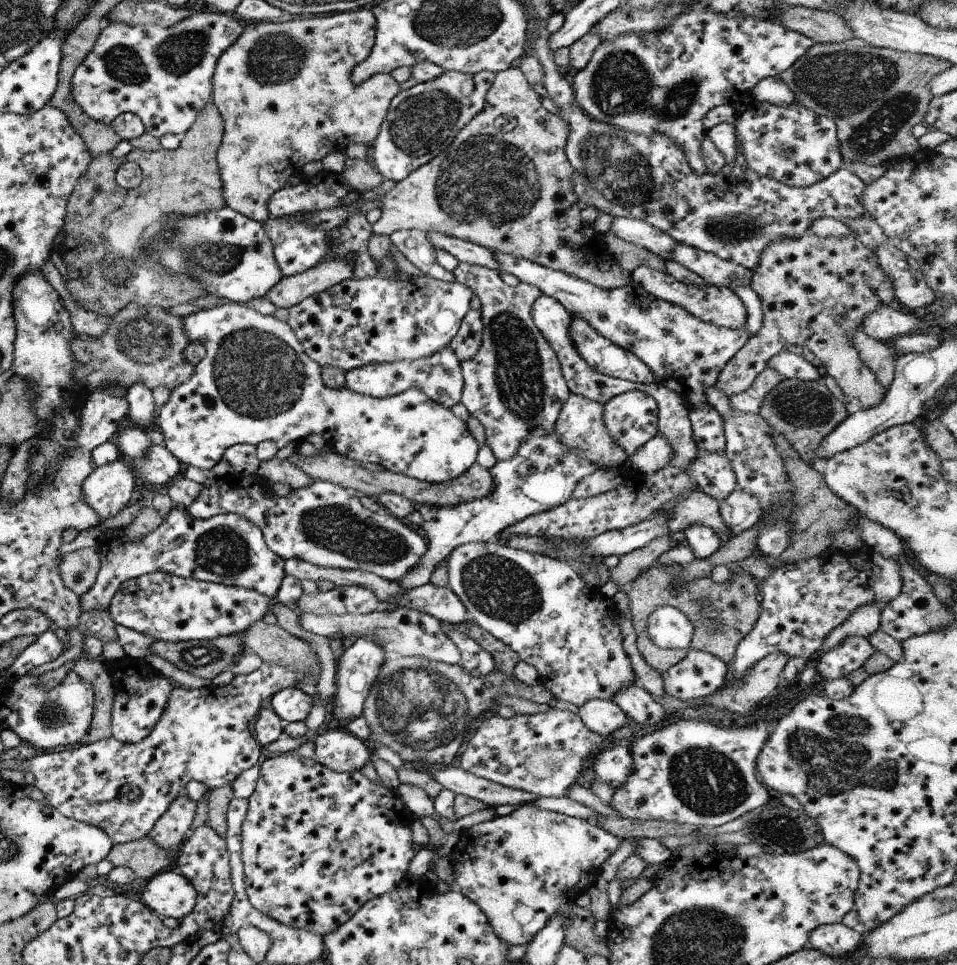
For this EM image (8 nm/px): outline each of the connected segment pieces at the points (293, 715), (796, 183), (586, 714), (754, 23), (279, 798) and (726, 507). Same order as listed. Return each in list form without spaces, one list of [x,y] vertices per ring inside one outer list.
[[[288,687],[276,692],[270,702],[274,712],[288,722],[305,721],[312,710],[312,696],[296,687]]]
[[[759,102],[736,118],[733,126],[747,166],[791,187],[812,186],[846,166],[834,119],[800,104],[787,107]]]
[[[612,699],[586,701],[579,708],[578,714],[592,732],[603,737],[631,723],[629,716]]]
[[[711,10],[690,11],[656,33],[626,33],[598,45],[590,62],[573,78],[574,98],[581,111],[592,120],[615,126],[626,133],[644,136],[660,133],[670,137],[684,148],[691,169],[703,175],[708,170],[701,153],[701,142],[706,138],[702,117],[711,108],[735,106],[746,100],[758,81],[782,74],[814,44],[810,37],[778,22],[752,17],[735,19]]]
[[[289,752],[286,756],[280,754],[262,762],[254,792],[248,799],[247,813],[241,826],[241,859],[244,869],[245,891],[255,909],[276,919],[283,925],[304,929],[324,938],[327,934],[336,932],[339,926],[350,920],[354,913],[362,908],[363,904],[381,894],[390,892],[390,889],[395,887],[407,874],[408,864],[414,856],[411,824],[416,820],[416,816],[404,804],[397,789],[386,788],[380,781],[378,783],[372,782],[360,771],[352,774],[337,773],[316,762],[313,758],[298,758],[295,752]]]
[[[740,488],[734,489],[734,492],[719,502],[719,511],[730,536],[752,528],[763,512],[756,497]]]

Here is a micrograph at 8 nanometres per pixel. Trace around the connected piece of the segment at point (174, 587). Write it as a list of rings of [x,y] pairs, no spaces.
[[[156,571],[122,583],[111,598],[108,610],[116,625],[122,625],[152,637],[154,641],[177,643],[243,634],[255,622],[263,620],[264,615],[275,602],[277,598],[244,587],[199,581],[196,578],[184,578],[172,573]]]

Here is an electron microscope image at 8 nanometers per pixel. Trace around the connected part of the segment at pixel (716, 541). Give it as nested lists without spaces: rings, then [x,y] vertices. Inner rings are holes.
[[[704,525],[688,527],[678,539],[693,550],[695,558],[706,558],[714,554],[725,542],[725,538],[712,530],[712,527]]]

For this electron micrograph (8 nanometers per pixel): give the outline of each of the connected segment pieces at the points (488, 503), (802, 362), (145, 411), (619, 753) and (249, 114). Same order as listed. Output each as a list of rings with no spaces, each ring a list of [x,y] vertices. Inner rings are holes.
[[[555,430],[544,434],[534,431],[522,441],[511,459],[497,461],[489,470],[493,478],[493,489],[488,496],[450,508],[420,504],[415,506],[424,519],[419,529],[425,537],[428,550],[398,584],[406,590],[425,585],[437,565],[445,563],[456,547],[495,540],[496,535],[522,519],[564,504],[570,500],[578,481],[596,469],[597,465],[563,445]]]
[[[790,348],[773,356],[767,362],[767,367],[773,368],[786,379],[823,382],[825,377],[821,367],[808,362],[798,350]]]
[[[136,383],[126,390],[129,411],[127,421],[142,429],[152,428],[156,425],[158,411],[153,399],[153,391],[146,388],[143,383]]]
[[[619,745],[614,748],[603,749],[596,754],[593,763],[595,776],[618,790],[625,784],[628,775],[631,775],[633,771],[631,750]]]
[[[361,8],[355,11],[328,14],[325,16],[312,16],[312,18],[296,18],[284,22],[263,21],[263,23],[244,23],[242,34],[234,41],[218,59],[212,77],[212,100],[221,112],[224,119],[224,134],[220,148],[217,150],[217,161],[220,167],[223,182],[223,195],[225,204],[232,210],[247,216],[249,219],[265,223],[269,218],[269,200],[271,196],[287,185],[290,176],[300,175],[305,164],[321,161],[330,151],[343,149],[348,142],[372,144],[380,130],[380,125],[390,108],[392,99],[401,91],[399,83],[391,73],[373,74],[366,82],[355,85],[351,79],[351,72],[357,64],[365,61],[372,52],[375,41],[375,16],[368,9]]]

